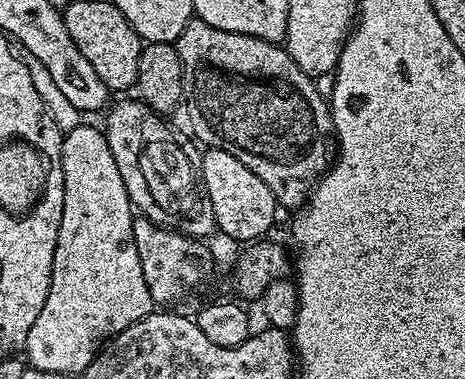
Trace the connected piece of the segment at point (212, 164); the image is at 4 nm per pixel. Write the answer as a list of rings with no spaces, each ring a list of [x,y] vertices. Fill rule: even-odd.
[[[207,148],[202,151],[199,158],[201,164],[201,176],[207,189],[209,200],[213,204],[213,216],[218,233],[228,234],[243,244],[251,244],[256,240],[268,237],[271,225],[275,222],[275,210],[277,203],[273,192],[269,192],[269,184],[257,176],[237,156],[233,156],[227,150]]]

